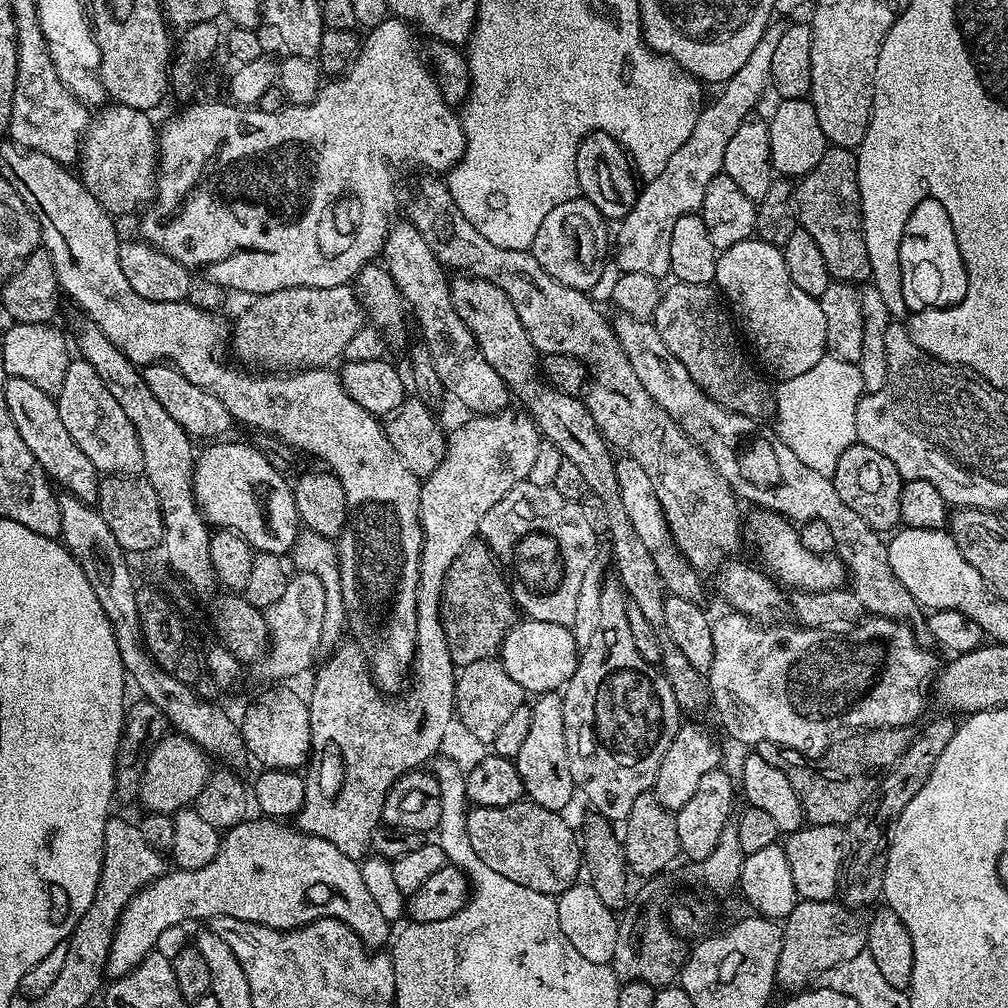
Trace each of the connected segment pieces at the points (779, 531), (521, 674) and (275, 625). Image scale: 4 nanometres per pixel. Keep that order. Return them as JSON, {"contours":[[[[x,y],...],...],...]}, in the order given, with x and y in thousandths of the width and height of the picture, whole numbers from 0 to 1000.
{"contours":[[[[750,506],[746,513],[741,513],[740,528],[746,531],[746,540],[754,551],[753,559],[763,568],[768,569],[771,576],[779,580],[787,579],[787,584],[796,587],[814,587],[824,583],[835,583],[839,579],[839,564],[836,557],[828,551],[822,550],[818,553],[800,546],[794,537],[794,529],[791,521],[782,513],[774,511],[773,508],[761,506]]],[[[520,613],[500,630],[500,635],[496,638],[494,654],[502,665],[502,669],[506,669],[506,673],[510,673],[510,677],[514,677],[514,681],[518,681],[521,688],[539,688],[559,684],[560,680],[563,679],[563,674],[566,673],[571,664],[573,642],[570,639],[570,633],[567,632],[567,625],[564,620]]],[[[295,566],[287,574],[280,593],[276,593],[276,597],[272,597],[272,601],[262,607],[266,622],[266,645],[260,660],[271,671],[271,676],[285,676],[285,671],[298,671],[306,662],[311,662],[310,654],[321,635],[319,617],[323,605],[322,597],[323,587],[319,585],[319,577],[315,577],[312,569]]]]}

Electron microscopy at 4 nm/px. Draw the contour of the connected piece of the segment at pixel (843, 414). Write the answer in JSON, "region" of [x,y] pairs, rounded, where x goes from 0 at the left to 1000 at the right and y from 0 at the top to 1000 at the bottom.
{"region":[[[819,351],[808,364],[800,367],[800,371],[792,371],[783,377],[775,376],[773,381],[768,389],[768,417],[774,420],[773,436],[780,438],[780,442],[784,442],[784,446],[788,446],[788,450],[792,450],[796,458],[800,458],[800,462],[812,466],[812,470],[824,473],[831,462],[835,446],[850,439],[851,399],[858,392],[852,360]]]}

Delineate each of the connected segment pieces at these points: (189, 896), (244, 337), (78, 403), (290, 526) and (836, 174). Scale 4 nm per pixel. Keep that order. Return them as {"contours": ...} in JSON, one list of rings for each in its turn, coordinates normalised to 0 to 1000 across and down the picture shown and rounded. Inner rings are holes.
{"contours":[[[[270,812],[241,813],[239,817],[225,822],[219,828],[216,847],[208,855],[204,855],[204,859],[196,863],[181,861],[164,864],[152,877],[147,877],[140,885],[133,887],[115,916],[111,928],[111,941],[107,947],[106,967],[114,970],[133,962],[133,958],[137,958],[137,954],[154,941],[161,923],[166,923],[174,917],[186,918],[186,913],[208,915],[214,909],[236,911],[244,915],[262,917],[265,921],[283,923],[299,921],[301,917],[326,909],[347,919],[347,923],[351,923],[366,941],[373,942],[384,938],[387,933],[387,915],[379,911],[379,903],[375,903],[371,891],[363,884],[356,856],[343,851],[343,847],[339,847],[335,839],[327,839],[323,831],[309,829],[293,819],[285,821],[282,817],[285,816],[275,815]]],[[[346,283],[326,286],[285,286],[249,299],[250,303],[235,315],[228,325],[228,349],[239,362],[255,361],[255,366],[274,371],[279,367],[324,365],[340,354],[343,343],[351,331],[363,321],[363,307],[357,302]]],[[[81,355],[68,356],[65,363],[65,375],[62,375],[62,383],[55,394],[58,411],[62,415],[62,423],[65,423],[69,435],[77,438],[77,446],[93,458],[95,467],[100,470],[135,470],[141,465],[141,442],[137,442],[137,431],[125,415],[121,403],[117,403],[105,387],[101,375]]],[[[210,438],[205,441],[206,444],[202,449],[195,451],[192,456],[192,463],[190,465],[190,485],[192,486],[192,494],[194,495],[194,503],[197,504],[198,509],[206,517],[207,521],[214,524],[227,524],[228,527],[234,528],[240,534],[244,534],[246,541],[254,548],[263,548],[264,550],[272,550],[273,552],[281,553],[283,550],[289,549],[294,533],[300,527],[298,519],[298,511],[292,502],[292,490],[290,489],[290,480],[287,477],[282,477],[282,472],[257,448],[254,444],[249,444],[246,440],[218,440],[222,438]]],[[[822,146],[811,165],[789,184],[788,197],[793,225],[808,236],[826,279],[846,284],[864,279],[865,265],[857,235],[849,151],[844,147]]]]}

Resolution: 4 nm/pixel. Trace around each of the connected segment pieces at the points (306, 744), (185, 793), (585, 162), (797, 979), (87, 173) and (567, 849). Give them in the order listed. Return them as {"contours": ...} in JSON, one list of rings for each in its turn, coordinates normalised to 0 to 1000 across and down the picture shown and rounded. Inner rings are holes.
{"contours":[[[[276,679],[262,686],[238,712],[237,724],[243,745],[258,756],[261,763],[295,765],[305,757],[309,746],[306,697],[300,688],[286,681]]],[[[166,728],[150,742],[143,756],[143,767],[140,770],[140,782],[137,798],[143,801],[144,807],[165,806],[174,808],[181,802],[193,799],[200,780],[204,780],[210,769],[211,759],[206,759],[208,750],[194,739],[188,731],[178,728]]],[[[600,131],[583,132],[573,145],[571,168],[573,169],[575,194],[586,200],[599,213],[600,219],[614,220],[621,212],[625,212],[633,193],[633,176],[628,168],[627,160],[623,157],[623,152],[619,150],[619,146],[611,138]]],[[[829,891],[815,895],[794,893],[776,917],[778,930],[770,959],[771,977],[778,979],[779,985],[789,986],[801,981],[815,963],[840,954],[860,941],[861,922],[858,914],[849,909],[852,908],[846,902]]],[[[107,101],[90,116],[81,132],[77,174],[80,181],[97,196],[97,200],[112,216],[138,211],[152,197],[157,174],[157,127],[151,124],[151,115],[141,109],[133,109],[124,103]]],[[[517,792],[506,800],[469,801],[462,812],[462,827],[466,827],[470,847],[474,847],[474,851],[482,855],[486,863],[498,867],[498,871],[506,871],[506,875],[514,875],[514,879],[522,879],[552,891],[565,878],[572,876],[574,869],[571,868],[577,865],[577,837],[560,812],[555,806],[547,806],[528,794]]]]}

